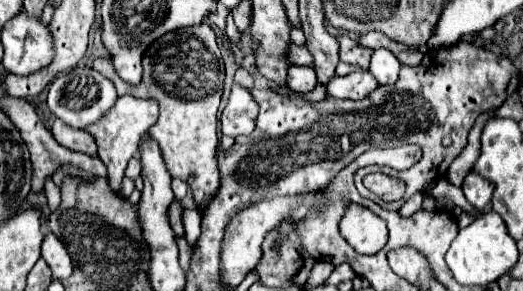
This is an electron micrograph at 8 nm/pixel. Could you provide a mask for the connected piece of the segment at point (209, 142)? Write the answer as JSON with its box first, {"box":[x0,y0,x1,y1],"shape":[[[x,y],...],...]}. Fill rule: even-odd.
{"box":[92,21,224,209],"shape":[[[204,21],[200,25],[192,25],[190,29],[164,33],[146,49],[142,57],[142,81],[138,85],[124,85],[110,57],[94,59],[92,69],[114,81],[118,95],[128,93],[134,97],[150,97],[158,101],[160,117],[158,123],[150,127],[148,137],[158,143],[168,173],[188,183],[198,207],[202,209],[214,197],[220,185],[216,163],[216,123],[224,85],[224,59],[212,27]]]}

